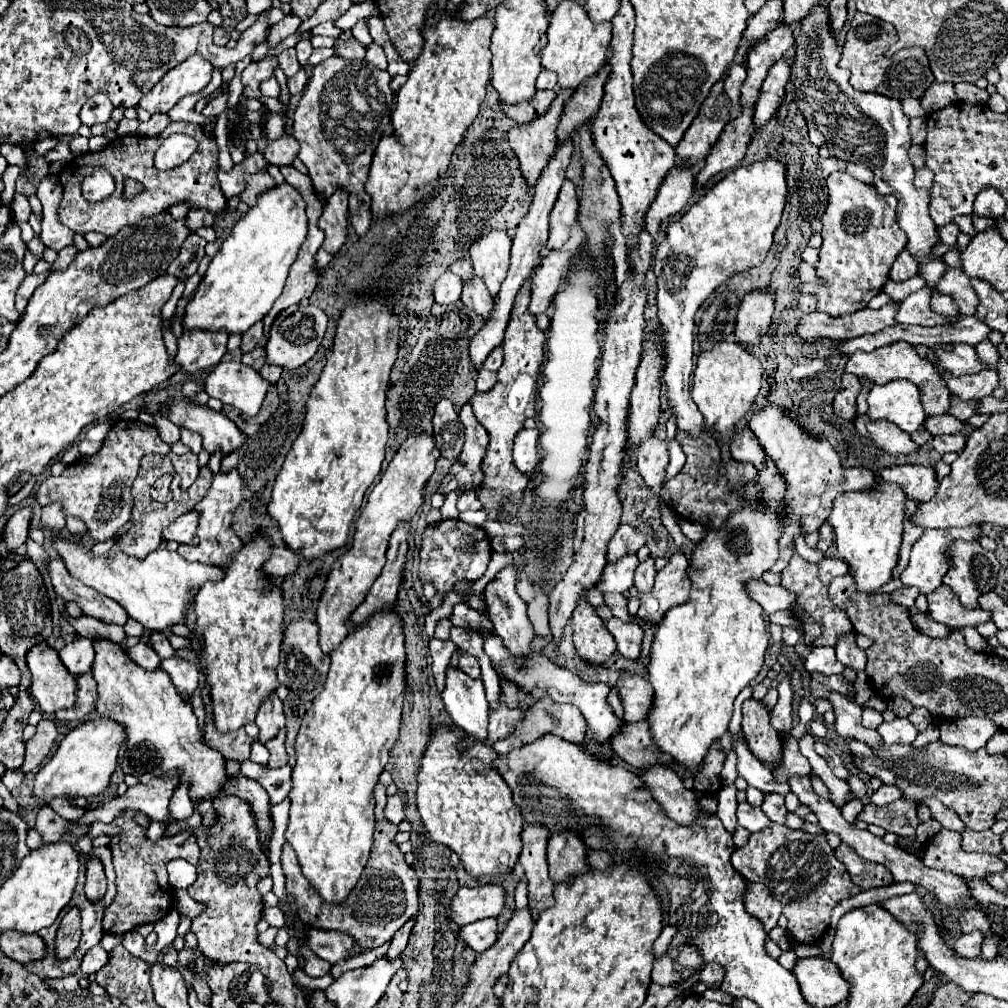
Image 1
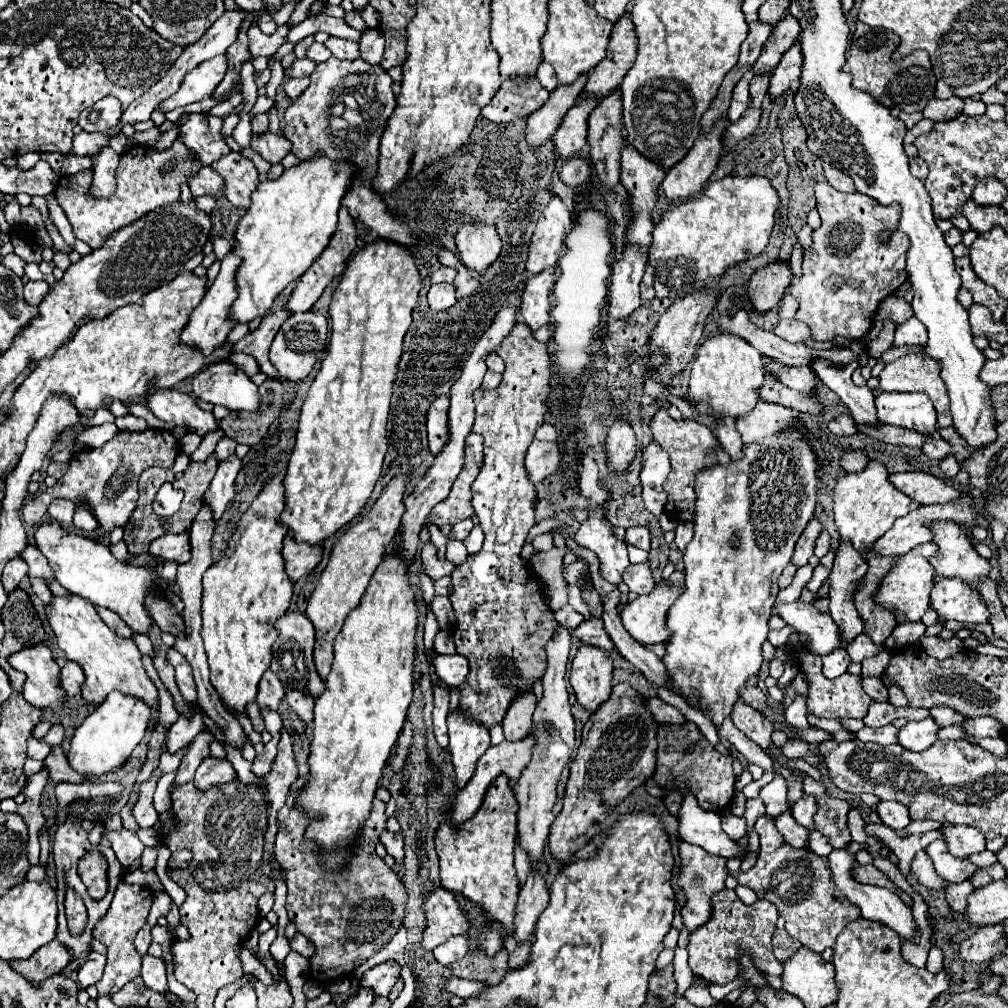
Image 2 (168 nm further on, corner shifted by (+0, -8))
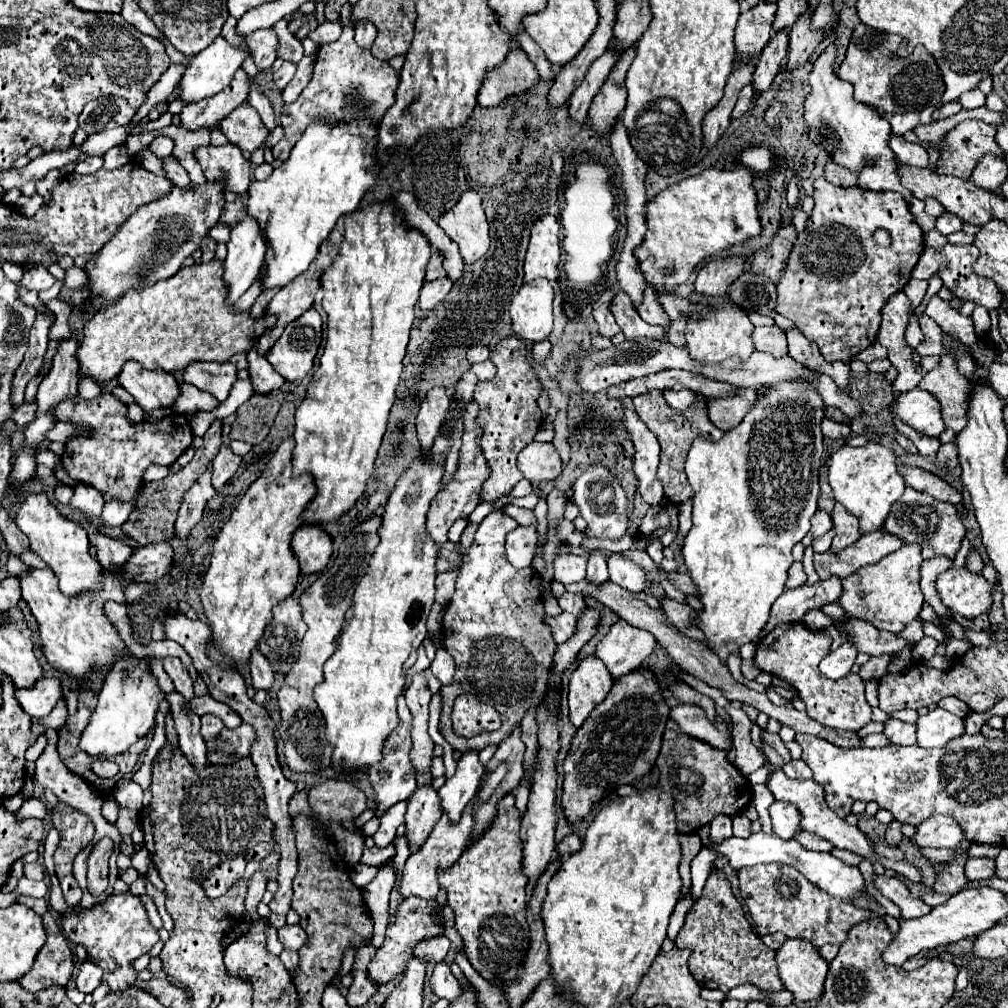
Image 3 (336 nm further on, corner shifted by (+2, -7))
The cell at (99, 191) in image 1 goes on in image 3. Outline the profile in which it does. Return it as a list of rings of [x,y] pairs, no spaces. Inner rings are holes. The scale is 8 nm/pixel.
[[[117,145],[117,147],[109,149],[103,155],[103,159],[105,159],[105,169],[117,169],[117,167],[129,163],[131,161],[131,155],[129,155],[129,149],[125,145]]]

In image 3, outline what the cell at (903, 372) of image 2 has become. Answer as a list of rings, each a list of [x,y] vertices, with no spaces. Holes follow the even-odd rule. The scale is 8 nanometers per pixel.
[[[943,355],[939,365],[923,377],[919,389],[925,389],[939,399],[947,427],[959,433],[967,425],[967,395],[971,395],[971,383],[959,375],[955,361],[949,355]]]

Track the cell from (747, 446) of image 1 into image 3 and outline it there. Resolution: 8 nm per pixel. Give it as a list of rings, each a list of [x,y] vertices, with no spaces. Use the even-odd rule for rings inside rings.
[[[681,389],[681,391],[663,391],[663,397],[667,401],[669,407],[677,409],[677,411],[687,411],[687,407],[691,407],[695,403],[695,393],[691,389]]]

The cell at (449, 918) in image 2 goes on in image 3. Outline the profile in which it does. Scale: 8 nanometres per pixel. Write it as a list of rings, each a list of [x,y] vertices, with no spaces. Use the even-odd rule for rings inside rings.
[[[407,897],[395,911],[395,921],[387,927],[385,933],[385,941],[383,945],[377,949],[375,957],[371,959],[369,967],[367,967],[367,977],[375,983],[375,985],[383,985],[387,981],[391,981],[393,977],[401,975],[409,963],[409,959],[413,957],[413,947],[421,941],[421,939],[429,939],[429,937],[437,937],[443,933],[443,927],[439,927],[433,919],[431,919],[431,911],[435,907],[441,907],[435,899],[419,899],[419,897]]]

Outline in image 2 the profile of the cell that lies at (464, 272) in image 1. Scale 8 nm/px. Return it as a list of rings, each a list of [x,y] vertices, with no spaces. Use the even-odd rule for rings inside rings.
[[[443,266],[443,268],[439,268],[439,270],[431,276],[431,282],[453,282],[455,276],[457,276],[457,272],[453,272],[453,268]]]

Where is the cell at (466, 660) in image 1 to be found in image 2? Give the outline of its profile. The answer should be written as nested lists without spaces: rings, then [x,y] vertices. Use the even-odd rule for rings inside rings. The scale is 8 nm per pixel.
[[[461,654],[437,656],[435,672],[447,686],[459,686],[465,682],[465,676],[469,674],[469,662]]]

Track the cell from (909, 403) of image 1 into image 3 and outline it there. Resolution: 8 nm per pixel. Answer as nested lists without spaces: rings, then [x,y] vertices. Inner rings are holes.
[[[913,389],[903,393],[895,405],[895,413],[901,421],[909,423],[927,437],[939,437],[945,431],[939,401],[929,391]]]

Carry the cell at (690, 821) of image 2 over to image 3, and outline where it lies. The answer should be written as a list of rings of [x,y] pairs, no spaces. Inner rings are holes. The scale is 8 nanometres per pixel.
[[[753,833],[747,839],[739,839],[739,837],[731,837],[719,845],[709,843],[711,849],[719,851],[721,855],[729,857],[729,863],[735,869],[743,869],[743,867],[753,867],[757,863],[785,863],[795,867],[797,871],[801,871],[805,875],[805,879],[809,879],[813,885],[817,885],[819,889],[841,897],[845,901],[851,901],[851,897],[855,897],[857,893],[865,891],[865,883],[863,883],[863,875],[857,867],[849,867],[845,865],[841,859],[829,855],[829,853],[815,853],[811,849],[805,849],[799,841],[783,841],[779,839],[779,835],[775,833]]]

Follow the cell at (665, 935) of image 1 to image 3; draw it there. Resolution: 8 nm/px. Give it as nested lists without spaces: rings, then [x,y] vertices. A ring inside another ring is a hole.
[[[703,847],[695,859],[691,861],[691,877],[693,877],[693,897],[701,897],[701,891],[703,891],[703,885],[711,873],[711,865],[713,861],[719,857],[719,853],[713,853],[713,851],[707,851],[707,847]]]

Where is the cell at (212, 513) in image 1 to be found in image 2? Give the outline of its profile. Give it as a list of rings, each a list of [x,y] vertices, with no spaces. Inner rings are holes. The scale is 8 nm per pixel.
[[[231,456],[229,460],[221,462],[219,468],[217,468],[217,474],[215,474],[213,480],[211,480],[209,490],[205,492],[203,502],[209,504],[215,522],[219,522],[219,518],[223,516],[223,512],[227,510],[229,502],[231,502],[233,496],[235,496],[233,482],[235,482],[235,478],[237,478],[239,468],[241,468],[241,460],[239,460],[237,456]]]

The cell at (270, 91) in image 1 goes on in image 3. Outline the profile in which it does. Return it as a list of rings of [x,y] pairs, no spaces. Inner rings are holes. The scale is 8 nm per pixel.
[[[277,23],[275,25],[275,33],[279,37],[277,57],[281,57],[283,61],[299,63],[299,59],[303,57],[303,45],[301,45],[301,41],[295,39],[291,31],[287,31],[287,25],[285,23]]]

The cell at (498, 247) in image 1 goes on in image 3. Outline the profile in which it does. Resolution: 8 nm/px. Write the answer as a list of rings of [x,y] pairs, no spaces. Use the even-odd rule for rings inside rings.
[[[463,191],[459,203],[441,215],[437,225],[447,233],[451,241],[459,245],[459,253],[467,265],[475,263],[487,253],[491,239],[487,235],[487,219],[479,193]]]

